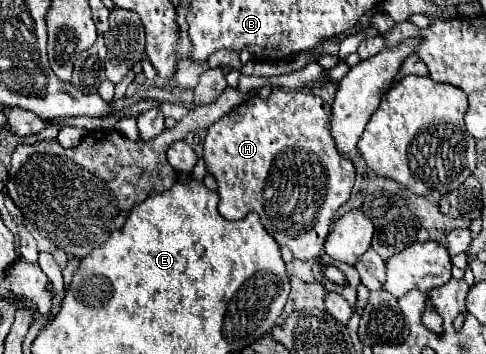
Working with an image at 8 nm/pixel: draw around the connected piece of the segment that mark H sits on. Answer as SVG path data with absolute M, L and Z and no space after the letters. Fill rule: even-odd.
M274 86L268 98L252 96L208 128L202 158L206 170L218 182L218 212L226 220L240 220L252 210L258 212L264 230L278 244L288 246L298 260L320 256L334 214L342 204L346 204L354 186L354 166L338 154L336 144L332 142L328 104L312 92L282 90Z

